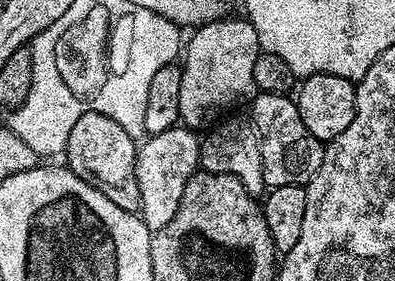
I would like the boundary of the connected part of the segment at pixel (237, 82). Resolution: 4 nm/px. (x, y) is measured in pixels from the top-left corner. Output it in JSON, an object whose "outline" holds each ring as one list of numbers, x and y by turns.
{"outline":[[226,17,216,19,214,23,207,23,200,28,199,33,190,34,193,36,190,39,188,36,184,44,183,62,180,64,183,85,179,85,179,120,190,129,204,128,206,124,216,120,222,114,221,107,229,107,232,103,239,102,244,95,249,97,254,94,255,61,263,52,259,45,259,33,255,33,255,25,251,25,248,18,240,18]]}

